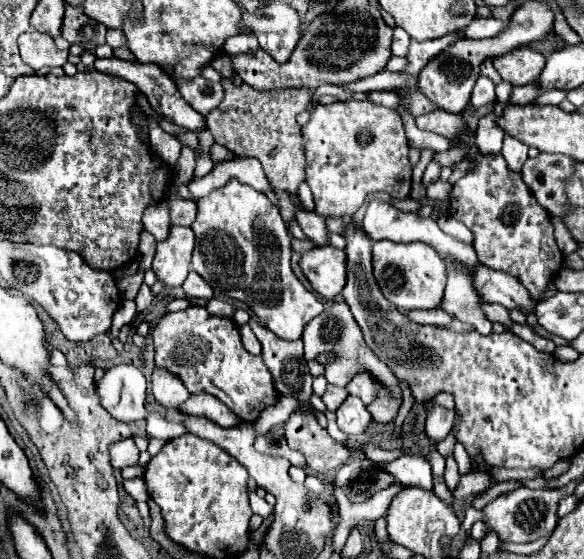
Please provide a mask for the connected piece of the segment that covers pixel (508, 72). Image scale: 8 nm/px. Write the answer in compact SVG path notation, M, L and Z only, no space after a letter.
M521 46L493 58L493 66L505 82L513 86L525 86L533 84L533 78L541 74L541 66L545 66L545 56L541 52Z

